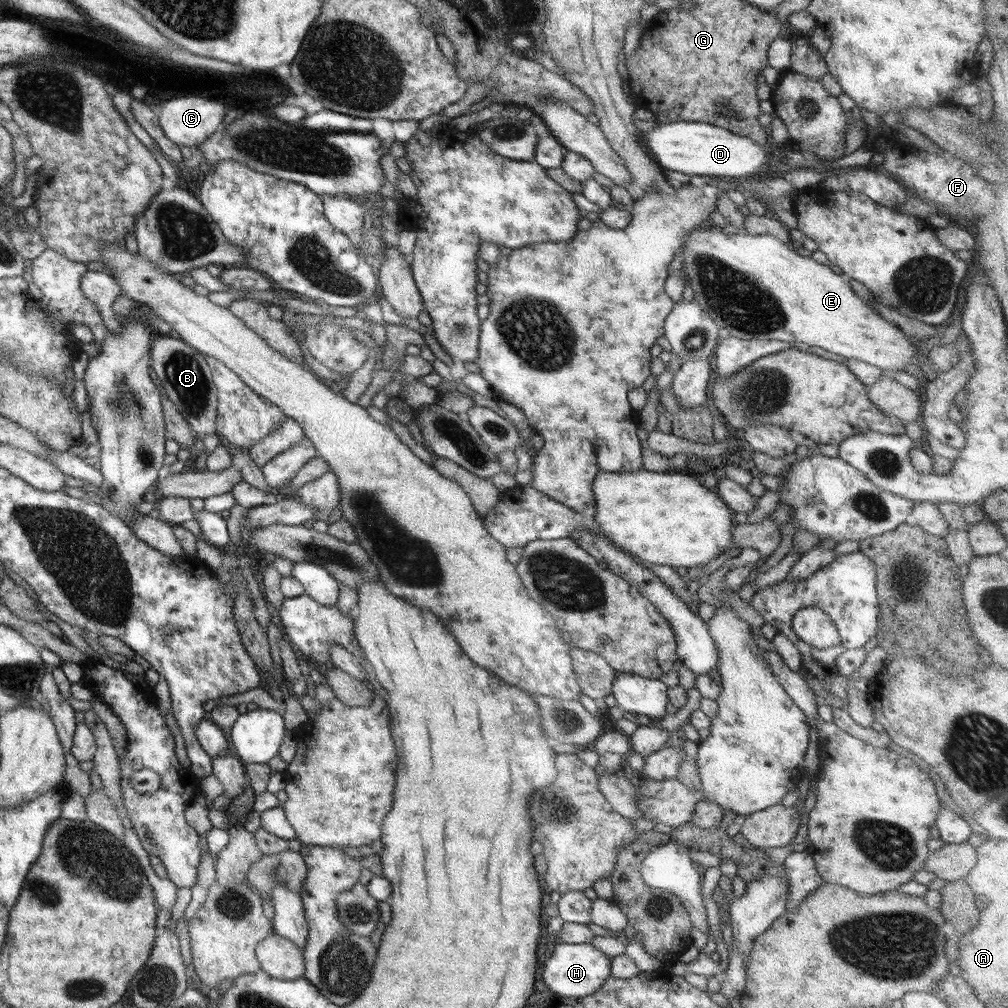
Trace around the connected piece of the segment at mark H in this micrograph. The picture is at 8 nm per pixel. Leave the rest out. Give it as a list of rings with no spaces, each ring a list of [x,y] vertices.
[[[558,942],[542,970],[544,984],[562,997],[582,998],[594,994],[611,975],[611,959],[595,946],[588,944],[566,944]]]

